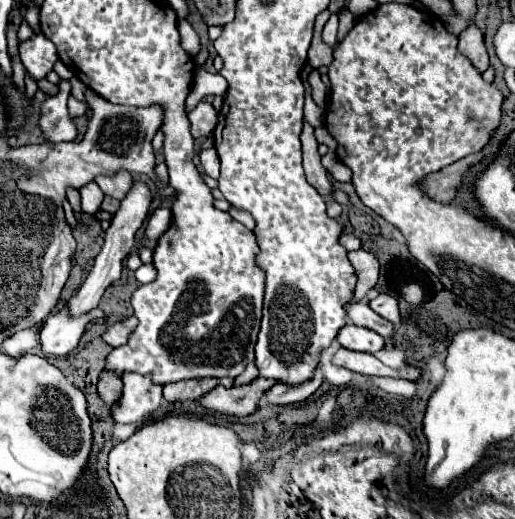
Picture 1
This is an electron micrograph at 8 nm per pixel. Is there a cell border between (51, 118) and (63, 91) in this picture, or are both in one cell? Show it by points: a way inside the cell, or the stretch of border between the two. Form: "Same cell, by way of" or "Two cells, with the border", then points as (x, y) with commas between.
Same cell, by way of (61, 105)

